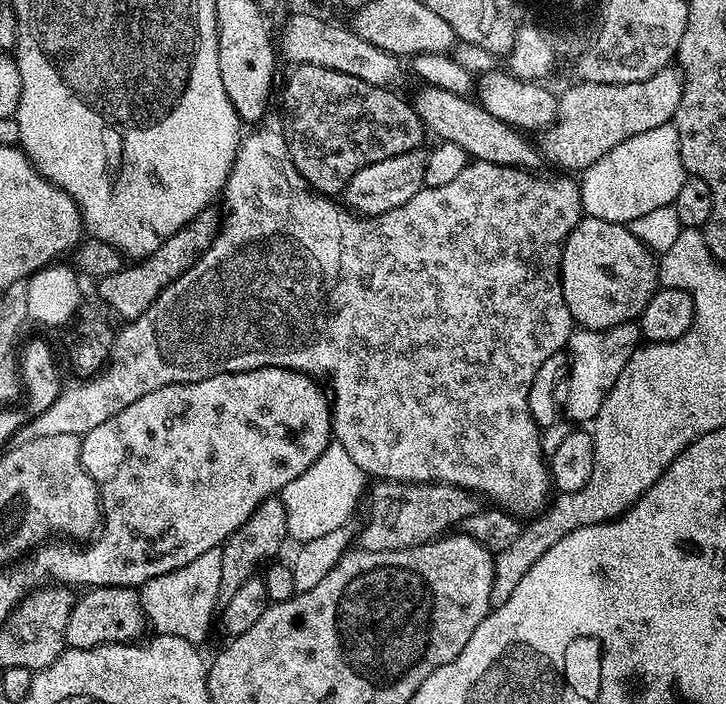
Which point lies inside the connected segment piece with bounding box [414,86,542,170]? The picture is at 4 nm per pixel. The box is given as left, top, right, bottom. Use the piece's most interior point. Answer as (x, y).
(452, 117)

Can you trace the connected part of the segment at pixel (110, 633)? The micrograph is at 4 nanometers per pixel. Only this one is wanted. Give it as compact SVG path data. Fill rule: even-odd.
M89 587L85 596L75 597L70 618L66 621L64 643L68 648L97 648L103 644L130 644L146 632L140 594L135 588Z

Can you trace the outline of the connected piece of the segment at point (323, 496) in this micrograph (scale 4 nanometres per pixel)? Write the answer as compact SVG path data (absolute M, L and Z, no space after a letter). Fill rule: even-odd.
M335 442L326 446L326 450L310 466L310 470L302 470L294 482L285 486L279 493L280 501L286 506L286 526L289 537L296 542L322 538L322 534L331 534L333 530L345 527L349 523L356 503L361 503L366 492L364 472L346 454L346 450Z

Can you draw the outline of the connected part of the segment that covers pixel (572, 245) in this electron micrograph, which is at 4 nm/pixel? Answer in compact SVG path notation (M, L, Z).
M584 216L564 241L560 281L566 306L580 328L606 330L633 323L658 287L658 260L623 224Z

